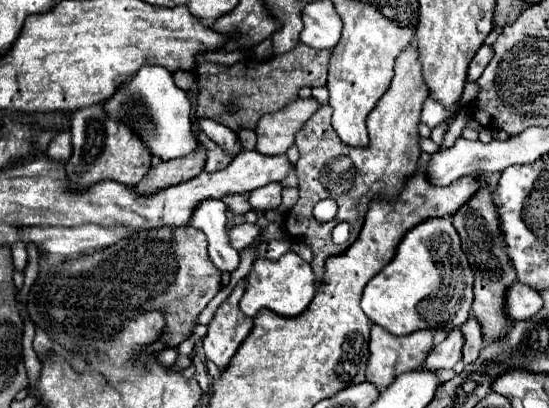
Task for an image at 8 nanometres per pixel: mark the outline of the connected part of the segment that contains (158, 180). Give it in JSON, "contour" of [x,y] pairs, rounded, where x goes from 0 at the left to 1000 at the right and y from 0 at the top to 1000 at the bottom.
{"contour":[[[364,358],[364,368],[342,387],[324,387],[324,392],[306,392],[306,397],[291,397],[288,407],[281,407],[262,436],[259,446],[244,461],[251,475],[284,475],[295,461],[306,461],[313,451],[324,446],[342,446],[350,441],[357,426],[364,426],[372,417],[372,363]]]}

